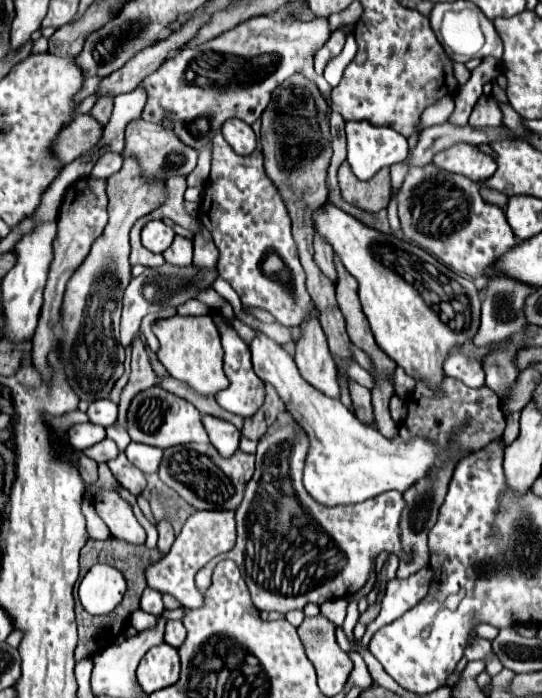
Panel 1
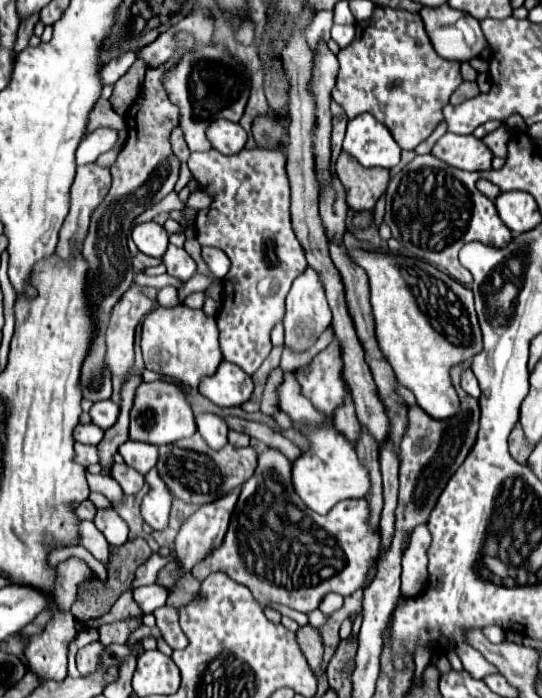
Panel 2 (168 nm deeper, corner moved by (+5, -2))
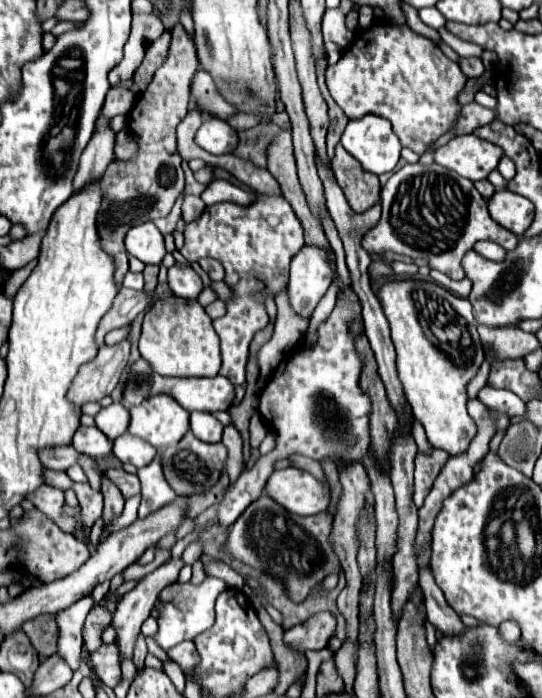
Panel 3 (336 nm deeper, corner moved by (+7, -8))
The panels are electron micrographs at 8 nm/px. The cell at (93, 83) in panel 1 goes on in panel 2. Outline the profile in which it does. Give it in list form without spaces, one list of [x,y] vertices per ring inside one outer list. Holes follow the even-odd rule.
[[[129,51],[129,53],[125,53],[125,55],[121,55],[117,61],[111,61],[109,65],[105,65],[105,67],[101,69],[101,73],[99,73],[101,85],[103,85],[103,87],[105,87],[105,85],[113,85],[121,75],[125,75],[127,69],[129,69],[129,67],[133,65],[133,61],[137,59],[135,55],[137,55],[137,51]]]

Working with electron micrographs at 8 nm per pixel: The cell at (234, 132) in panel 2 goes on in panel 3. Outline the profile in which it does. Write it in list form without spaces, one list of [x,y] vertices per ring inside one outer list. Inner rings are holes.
[[[209,119],[205,121],[199,131],[195,133],[195,143],[213,153],[213,155],[223,155],[223,153],[233,153],[237,147],[237,133],[231,129],[225,121],[221,119]]]

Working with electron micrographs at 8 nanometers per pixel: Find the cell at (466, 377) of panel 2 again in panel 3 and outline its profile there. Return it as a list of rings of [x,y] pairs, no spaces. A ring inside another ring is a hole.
[[[483,387],[479,391],[479,399],[495,409],[495,411],[501,411],[501,413],[507,413],[509,417],[521,417],[525,415],[525,401],[519,399],[517,395],[513,395],[511,391],[505,391],[505,389],[493,389],[493,387]]]

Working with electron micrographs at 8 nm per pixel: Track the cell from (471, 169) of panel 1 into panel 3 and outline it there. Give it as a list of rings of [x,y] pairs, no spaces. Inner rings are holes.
[[[473,133],[457,135],[447,145],[435,151],[435,161],[447,169],[453,169],[461,177],[471,181],[487,179],[487,175],[497,167],[503,157],[501,147],[479,139]]]

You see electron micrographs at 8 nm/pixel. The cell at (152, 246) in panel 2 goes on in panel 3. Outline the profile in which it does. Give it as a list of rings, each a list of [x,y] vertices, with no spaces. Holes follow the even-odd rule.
[[[143,223],[137,227],[131,227],[125,235],[125,249],[137,257],[143,263],[149,265],[159,265],[161,259],[165,257],[165,245],[163,245],[163,235],[153,223]]]

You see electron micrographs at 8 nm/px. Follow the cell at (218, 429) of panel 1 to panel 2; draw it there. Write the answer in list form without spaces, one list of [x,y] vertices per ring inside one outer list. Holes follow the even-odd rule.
[[[201,413],[195,417],[197,421],[197,431],[201,433],[201,437],[207,441],[207,445],[211,449],[221,449],[223,445],[227,445],[227,425],[221,417],[213,415],[213,413]]]

